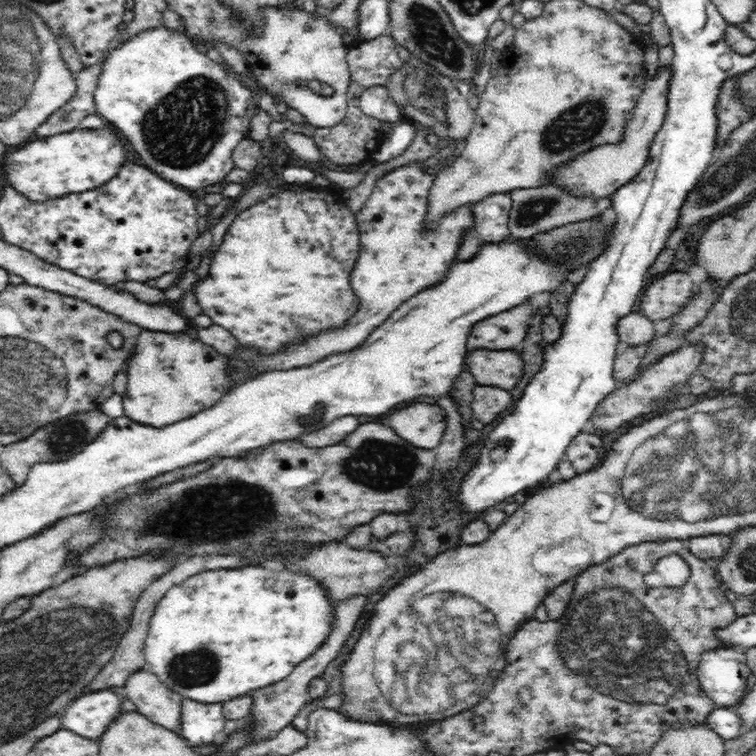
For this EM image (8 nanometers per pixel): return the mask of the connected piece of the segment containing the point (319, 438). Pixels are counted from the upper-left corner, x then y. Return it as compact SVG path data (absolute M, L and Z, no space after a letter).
M340 416L339 419L332 420L330 424L326 424L324 428L300 434L296 439L300 440L303 445L308 445L308 447L312 448L332 446L342 442L350 432L354 432L354 429L358 428L358 425L360 425L360 422L358 422L356 416Z

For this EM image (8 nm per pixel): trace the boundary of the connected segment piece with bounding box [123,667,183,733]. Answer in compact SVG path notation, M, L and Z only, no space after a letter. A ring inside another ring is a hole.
M147 667L133 672L123 689L148 720L171 732L180 732L183 696L166 687Z

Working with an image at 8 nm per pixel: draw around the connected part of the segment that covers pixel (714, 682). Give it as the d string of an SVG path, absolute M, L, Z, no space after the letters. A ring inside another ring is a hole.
M724 647L712 649L701 654L697 666L697 680L705 694L718 706L734 709L747 693L748 676L751 671L743 649Z

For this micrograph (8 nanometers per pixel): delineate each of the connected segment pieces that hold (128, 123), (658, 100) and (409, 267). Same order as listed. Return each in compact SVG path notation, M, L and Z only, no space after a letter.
M164 26L137 33L135 37L131 37L128 41L121 42L116 48L112 48L112 50L108 52L104 61L101 62L98 73L99 79L94 94L95 114L104 118L104 120L107 120L110 124L114 124L114 126L118 128L118 132L122 132L122 136L130 142L132 150L144 160L144 166L152 169L163 179L180 186L190 193L199 188L205 189L206 186L210 186L210 184L218 184L218 182L224 180L224 177L230 170L234 170L235 166L232 162L231 154L241 140L248 138L250 120L256 110L259 109L256 100L253 99L252 91L236 79L235 73L232 72L228 65L210 59L206 53L199 52L194 46L194 42L192 42L184 32L167 29Z
M670 68L662 69L657 72L653 79L646 82L644 90L632 112L632 118L627 122L626 134L623 135L622 142L616 144L600 144L599 147L594 147L590 151L576 156L576 158L572 159L570 162L563 163L562 166L550 176L550 183L546 185L554 185L554 187L564 189L566 193L570 193L570 195L574 195L574 197L610 198L621 185L626 184L641 171L641 168L644 168L645 161L647 161L649 157L649 148L651 147L652 141L664 122L664 114L666 114L668 108L667 94L669 91Z
M414 162L410 166L398 167L394 172L390 171L390 174L376 181L374 192L363 209L355 215L361 247L355 268L350 274L350 287L359 300L355 315L343 327L328 330L324 336L316 336L316 340L306 339L300 348L288 348L288 352L264 355L255 347L238 344L232 354L224 354L230 362L231 388L228 392L265 372L307 367L327 356L354 350L408 299L438 286L446 279L451 265L456 262L454 252L461 244L462 232L466 228L474 228L475 202L460 205L460 208L441 218L433 233L422 231L420 228L426 214L426 200L434 180L434 176L420 172Z

